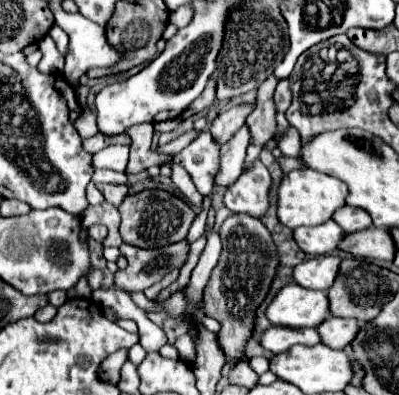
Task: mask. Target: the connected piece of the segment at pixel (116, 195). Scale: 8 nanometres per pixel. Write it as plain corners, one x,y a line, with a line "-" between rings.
100,183
98,189
104,193
108,203
120,205
122,199
128,195
128,185
110,185
110,183

